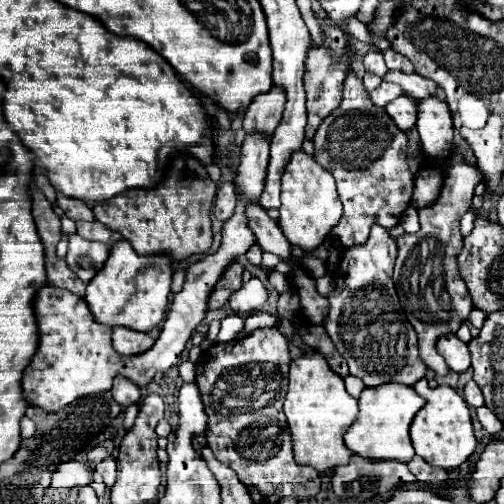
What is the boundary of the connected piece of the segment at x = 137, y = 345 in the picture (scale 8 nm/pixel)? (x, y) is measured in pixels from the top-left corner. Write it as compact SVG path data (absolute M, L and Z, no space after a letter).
M116 327L112 335L112 343L114 343L114 349L122 355L136 355L150 349L154 339L148 333L132 331L128 327Z

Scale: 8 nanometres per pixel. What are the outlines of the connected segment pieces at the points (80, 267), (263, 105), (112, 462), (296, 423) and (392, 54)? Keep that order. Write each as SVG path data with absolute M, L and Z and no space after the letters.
M78 233L68 235L68 253L66 253L66 263L68 267L84 281L88 283L104 265L108 259L108 245L88 241L80 237Z
M272 85L268 93L254 97L250 107L244 113L244 131L262 131L272 137L276 125L282 119L286 105L286 91L278 85Z
M108 457L108 459L100 461L96 465L96 473L100 473L102 479L104 479L104 483L108 487L112 487L116 483L116 459L114 457Z
M318 351L302 353L300 357L292 359L284 413L288 417L298 463L312 465L316 471L330 471L336 465L348 463L352 453L344 445L344 433L356 421L358 401L348 395L344 379L332 373L326 359L318 355Z
M386 49L384 51L384 59L386 59L386 65L390 69L400 69L402 73L412 73L414 71L414 65L400 53L396 53L394 49Z

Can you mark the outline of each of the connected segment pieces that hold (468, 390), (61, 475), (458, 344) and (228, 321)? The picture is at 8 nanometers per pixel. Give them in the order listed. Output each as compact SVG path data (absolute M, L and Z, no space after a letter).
M468 381L468 383L466 383L466 387L464 387L464 399L466 399L468 405L474 405L474 407L484 405L482 391L480 391L480 387L478 387L474 381Z
M68 461L58 467L58 471L52 475L52 487L68 489L68 487L82 487L92 483L92 469L86 463Z
M454 333L450 335L442 335L436 343L436 349L438 353L446 359L446 365L456 371L456 373L462 373L470 367L470 351L468 351L468 345L464 341L460 341Z
M236 313L232 315L226 315L222 321L220 321L220 333L218 333L218 341L220 343L228 343L234 339L234 335L244 327L244 319Z

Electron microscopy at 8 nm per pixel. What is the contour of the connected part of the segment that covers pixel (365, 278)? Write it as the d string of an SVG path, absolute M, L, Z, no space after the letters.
M372 227L364 245L348 247L334 273L334 291L328 295L328 315L322 327L328 331L340 355L348 361L350 375L360 377L366 387L382 383L414 385L426 377L426 363L418 355L418 337L408 323L394 283L392 269L396 243L384 227Z

